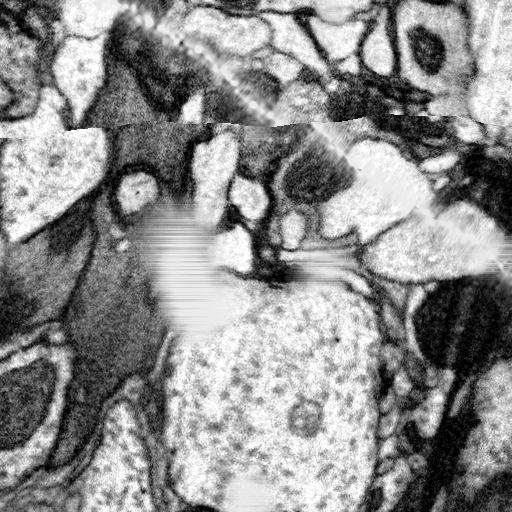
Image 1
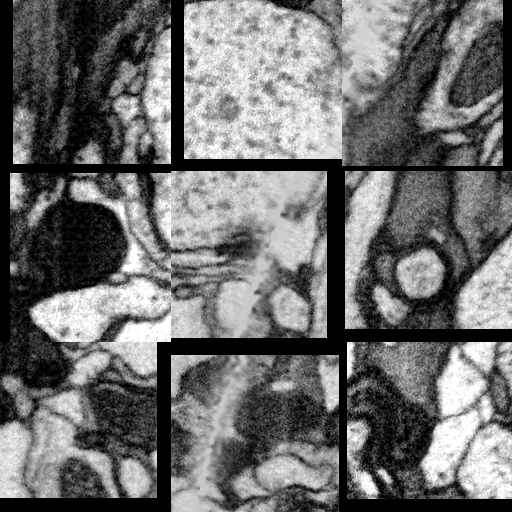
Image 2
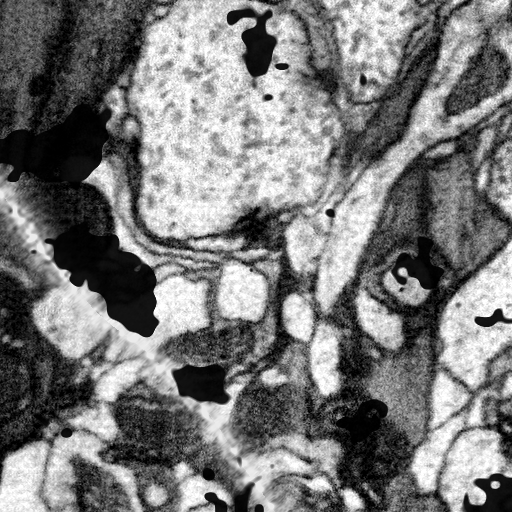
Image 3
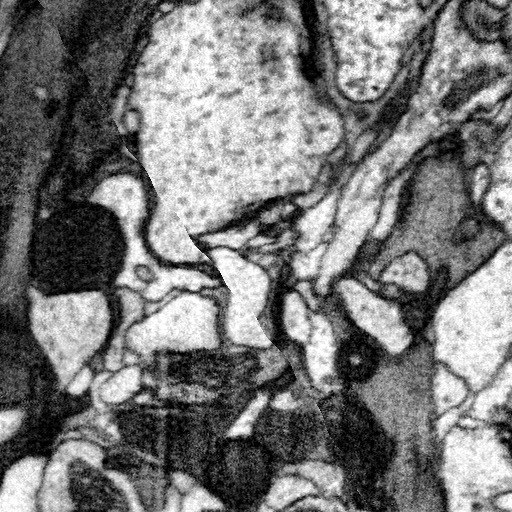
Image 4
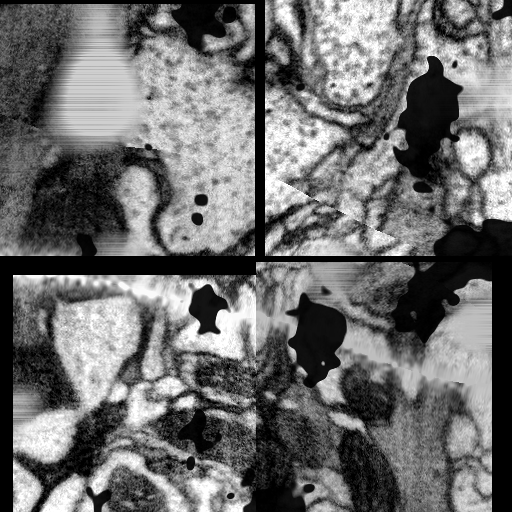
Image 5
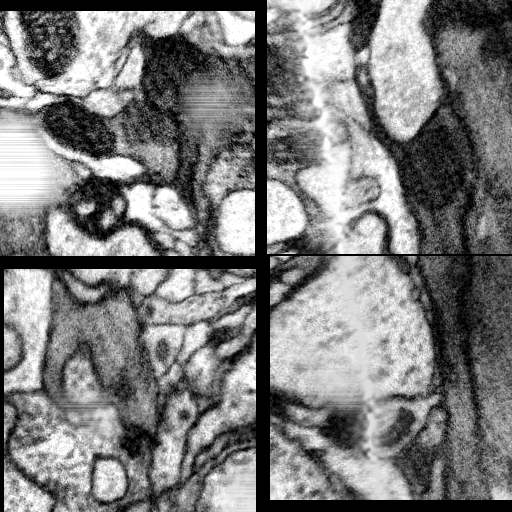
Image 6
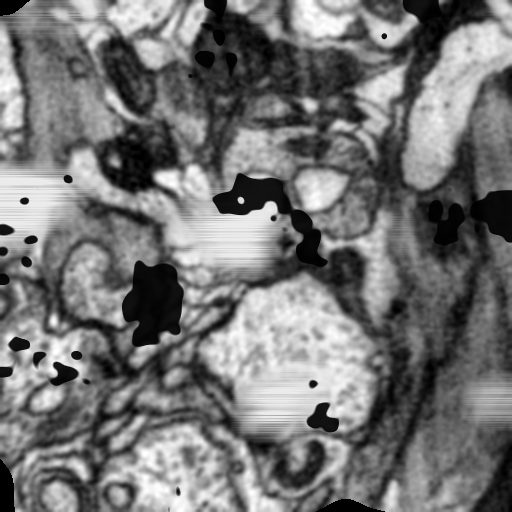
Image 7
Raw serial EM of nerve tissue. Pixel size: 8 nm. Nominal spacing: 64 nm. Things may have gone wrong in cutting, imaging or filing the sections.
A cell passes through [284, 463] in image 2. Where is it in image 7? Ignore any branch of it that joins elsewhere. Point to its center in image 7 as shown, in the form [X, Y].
[199, 6]

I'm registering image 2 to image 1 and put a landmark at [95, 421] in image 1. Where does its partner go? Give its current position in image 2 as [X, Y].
[410, 56]

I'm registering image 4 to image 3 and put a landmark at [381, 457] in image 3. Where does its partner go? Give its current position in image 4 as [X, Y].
[380, 452]

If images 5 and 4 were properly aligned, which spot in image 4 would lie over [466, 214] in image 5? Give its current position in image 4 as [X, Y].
[469, 198]

